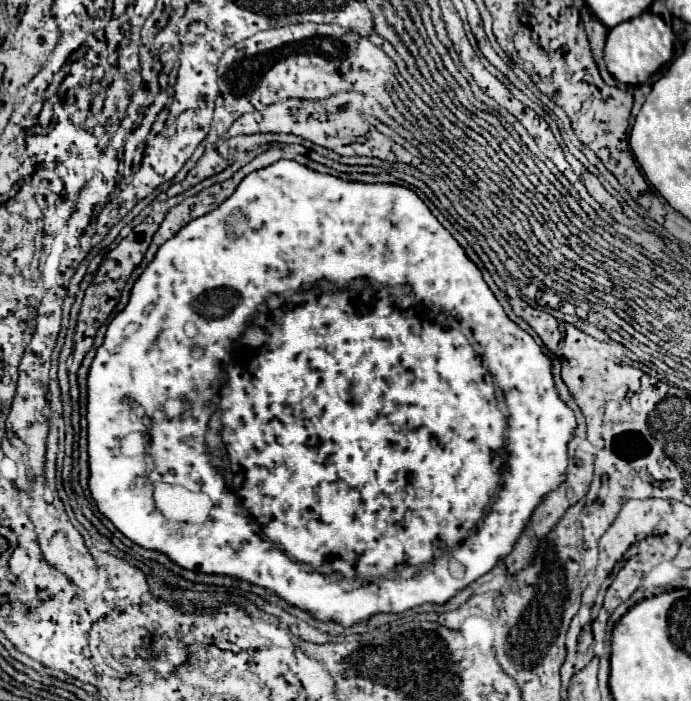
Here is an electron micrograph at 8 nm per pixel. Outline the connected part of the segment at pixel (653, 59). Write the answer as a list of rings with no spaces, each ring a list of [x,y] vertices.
[[[646,11],[644,15],[638,15],[636,19],[624,21],[610,29],[605,42],[604,62],[614,79],[618,79],[620,83],[642,85],[652,73],[656,73],[672,60],[674,40],[671,25],[660,16]]]

